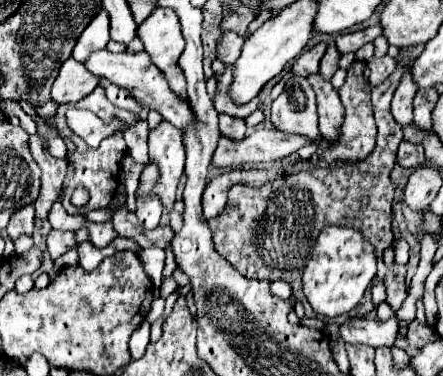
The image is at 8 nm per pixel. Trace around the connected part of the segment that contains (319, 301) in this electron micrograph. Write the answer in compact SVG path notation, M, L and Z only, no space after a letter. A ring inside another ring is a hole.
M324 227L316 239L312 257L304 269L302 283L308 303L324 316L338 317L354 309L376 277L376 255L372 245L348 227ZM318 259L324 259L320 263ZM316 287L316 289L312 289Z

